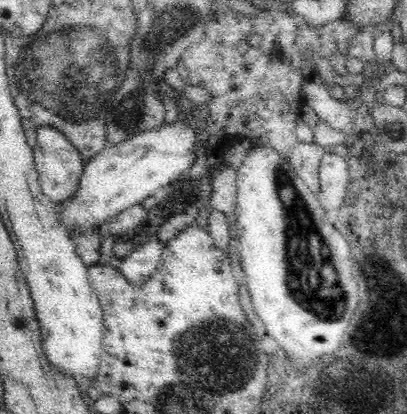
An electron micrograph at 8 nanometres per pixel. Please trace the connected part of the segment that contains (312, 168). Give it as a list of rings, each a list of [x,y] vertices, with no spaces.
[[[298,142],[292,147],[288,155],[290,163],[294,168],[295,174],[308,186],[313,192],[318,191],[320,187],[320,178],[318,178],[318,167],[326,149],[320,147],[314,142]]]

